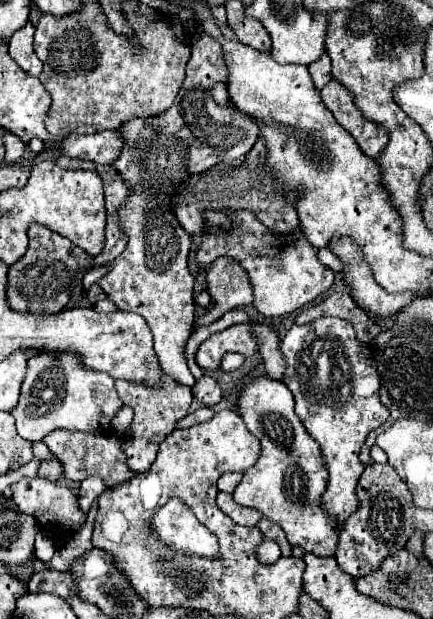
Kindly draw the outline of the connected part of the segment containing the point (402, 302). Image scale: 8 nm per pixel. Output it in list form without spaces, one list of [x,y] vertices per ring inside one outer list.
[[[334,236],[334,238],[328,242],[328,248],[340,258],[340,262],[342,262],[342,266],[344,266],[344,268],[342,268],[344,282],[348,284],[354,302],[356,302],[364,312],[368,312],[368,314],[372,314],[372,316],[378,316],[378,318],[390,318],[390,316],[398,314],[404,306],[408,306],[408,304],[416,298],[414,292],[410,292],[410,290],[398,292],[398,294],[390,294],[390,292],[382,290],[382,288],[374,282],[372,270],[370,270],[370,266],[368,266],[366,260],[364,260],[362,250],[358,248],[358,244],[356,244],[350,236]]]

